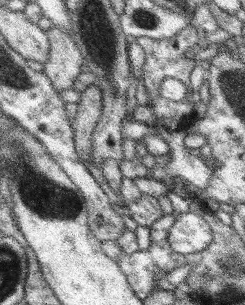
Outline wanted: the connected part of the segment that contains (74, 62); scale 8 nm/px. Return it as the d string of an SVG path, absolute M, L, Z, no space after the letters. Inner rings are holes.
M52 26L50 34L50 57L43 64L42 72L50 78L51 84L60 91L74 87L75 80L85 65L83 54L74 41L72 34Z

